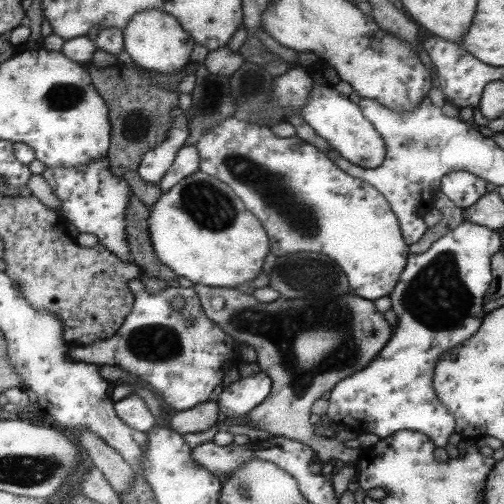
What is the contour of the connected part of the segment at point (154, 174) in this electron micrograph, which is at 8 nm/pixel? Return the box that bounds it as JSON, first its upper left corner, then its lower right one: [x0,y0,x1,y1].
[137,108,189,186]

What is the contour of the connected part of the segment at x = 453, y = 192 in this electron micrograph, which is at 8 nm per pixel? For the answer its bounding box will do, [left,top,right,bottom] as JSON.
[441,172,485,210]

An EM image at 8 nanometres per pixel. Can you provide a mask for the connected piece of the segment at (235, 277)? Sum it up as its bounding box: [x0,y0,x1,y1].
[149,170,271,290]

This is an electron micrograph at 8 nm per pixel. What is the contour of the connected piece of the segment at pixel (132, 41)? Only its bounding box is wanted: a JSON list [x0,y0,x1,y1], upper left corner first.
[123,10,195,72]

